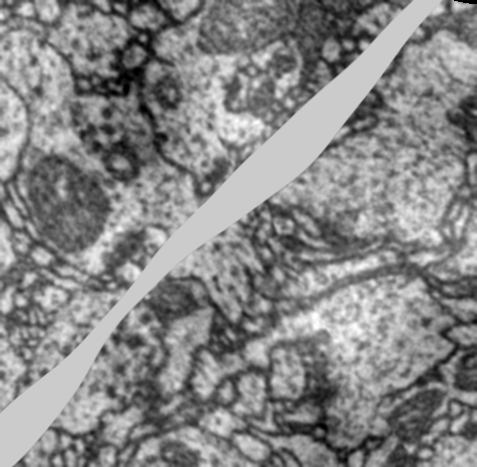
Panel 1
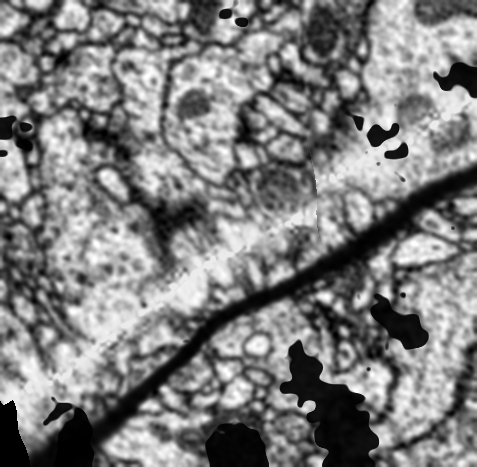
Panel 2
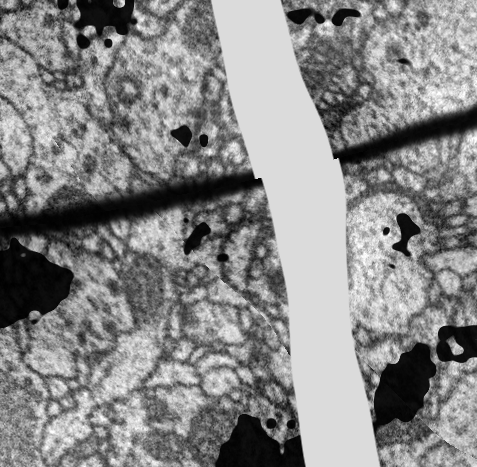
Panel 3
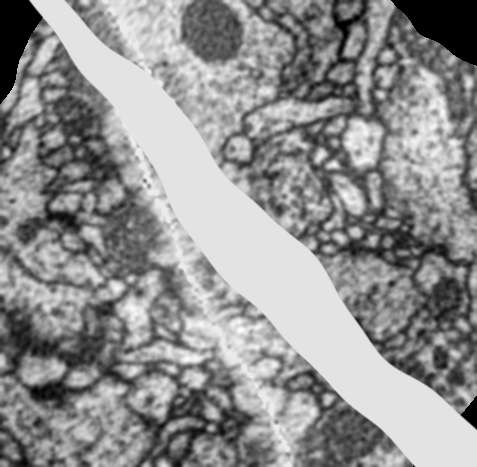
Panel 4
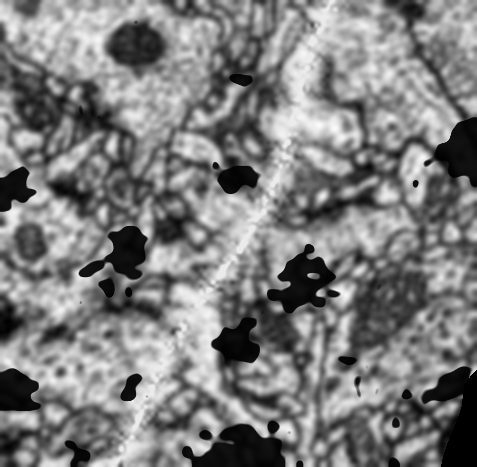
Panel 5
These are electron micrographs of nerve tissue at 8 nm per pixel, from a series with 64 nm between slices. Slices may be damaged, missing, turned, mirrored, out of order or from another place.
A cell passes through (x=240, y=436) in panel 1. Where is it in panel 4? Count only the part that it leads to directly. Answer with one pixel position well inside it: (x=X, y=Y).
(x=304, y=411)

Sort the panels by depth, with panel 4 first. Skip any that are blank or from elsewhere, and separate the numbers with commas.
4, 2, 5, 3, 1

